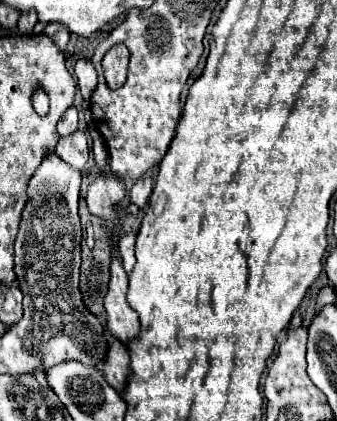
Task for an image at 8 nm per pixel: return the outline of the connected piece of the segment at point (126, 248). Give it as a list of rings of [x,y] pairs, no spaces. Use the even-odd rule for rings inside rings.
[[[128,233],[124,239],[120,239],[120,245],[118,245],[118,251],[120,251],[120,257],[124,261],[124,271],[130,275],[132,273],[132,267],[134,267],[134,243],[136,243],[136,233]]]

